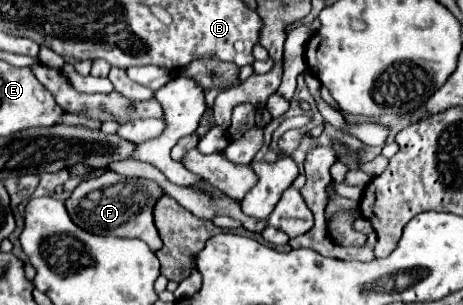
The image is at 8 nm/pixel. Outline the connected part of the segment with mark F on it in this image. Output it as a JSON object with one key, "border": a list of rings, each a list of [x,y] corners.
{"border":[[[106,170],[102,174],[92,174],[84,178],[70,198],[66,200],[66,210],[74,224],[88,232],[96,234],[112,234],[112,236],[124,236],[124,238],[140,238],[144,240],[152,252],[162,248],[162,240],[158,236],[158,230],[154,226],[154,206],[158,198],[164,194],[164,190],[148,178],[126,178],[118,172]]]}

